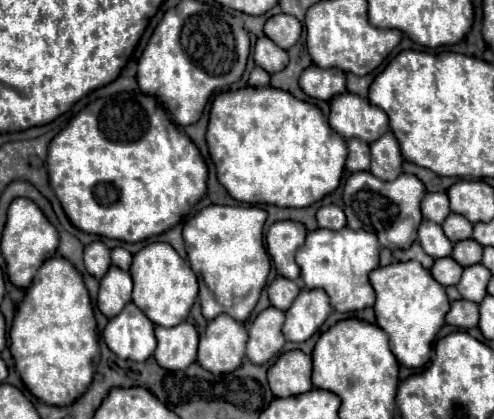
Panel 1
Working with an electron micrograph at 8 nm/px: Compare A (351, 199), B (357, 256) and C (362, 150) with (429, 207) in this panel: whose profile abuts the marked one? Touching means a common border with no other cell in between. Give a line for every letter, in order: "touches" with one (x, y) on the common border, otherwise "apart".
A: touches (420, 206)
B: apart
C: apart

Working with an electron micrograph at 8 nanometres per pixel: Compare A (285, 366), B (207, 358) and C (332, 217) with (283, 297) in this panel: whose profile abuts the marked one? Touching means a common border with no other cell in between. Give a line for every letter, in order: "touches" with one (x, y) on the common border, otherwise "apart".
A: apart
B: apart
C: apart

